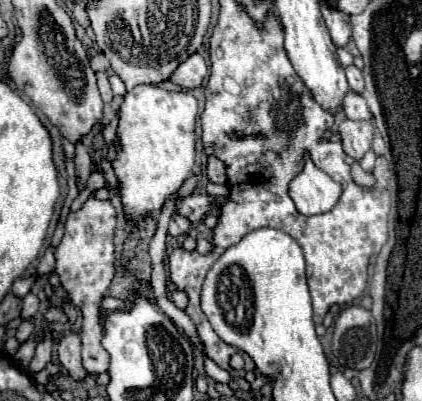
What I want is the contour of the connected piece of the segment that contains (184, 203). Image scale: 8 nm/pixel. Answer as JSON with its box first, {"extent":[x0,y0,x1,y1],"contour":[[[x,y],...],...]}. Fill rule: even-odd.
{"extent":[177,194,225,222],"contour":[[[189,194],[189,196],[179,198],[177,210],[189,222],[199,222],[209,212],[211,204],[221,204],[221,202],[225,202],[225,200],[223,198],[211,198],[207,194]]]}

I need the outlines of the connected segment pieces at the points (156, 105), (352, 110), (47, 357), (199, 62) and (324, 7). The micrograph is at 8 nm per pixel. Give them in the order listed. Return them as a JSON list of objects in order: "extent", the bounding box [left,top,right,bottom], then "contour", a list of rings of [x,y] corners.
[{"extent":[113,84,197,218],"contour":[[[139,84],[127,92],[119,110],[117,160],[113,170],[119,180],[119,196],[129,218],[157,214],[163,202],[191,176],[195,164],[197,100],[189,92],[169,92],[155,84]]]},{"extent":[343,90,371,120],"contour":[[[349,90],[343,98],[343,112],[351,120],[369,120],[371,118],[371,112],[367,108],[365,98],[353,90]]]},{"extent":[29,332,53,373],"contour":[[[48,332],[44,340],[36,347],[35,355],[29,365],[31,373],[39,372],[39,370],[42,370],[51,362],[53,346],[52,334]]]},{"extent":[171,54,207,90],"contour":[[[191,54],[185,62],[179,64],[179,68],[171,74],[171,82],[185,88],[185,90],[193,90],[199,88],[201,82],[207,76],[207,66],[205,60],[199,54]]]},{"extent":[321,2,351,46],"contour":[[[327,2],[321,4],[321,12],[323,12],[323,18],[325,18],[325,24],[331,32],[331,40],[335,46],[345,46],[351,38],[351,24],[347,20],[345,14],[341,14],[337,8],[329,6]]]}]

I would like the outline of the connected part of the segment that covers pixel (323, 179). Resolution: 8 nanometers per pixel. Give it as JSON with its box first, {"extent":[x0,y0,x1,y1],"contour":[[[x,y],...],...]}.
{"extent":[289,156,341,216],"contour":[[[306,156],[303,172],[297,174],[289,184],[289,194],[301,214],[313,216],[329,212],[329,208],[337,204],[341,196],[341,186],[325,172],[321,172]]]}

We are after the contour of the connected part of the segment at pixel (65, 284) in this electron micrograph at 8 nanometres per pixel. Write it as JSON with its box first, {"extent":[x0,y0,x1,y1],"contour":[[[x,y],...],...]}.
{"extent":[55,194,117,374],"contour":[[[93,194],[85,200],[83,208],[77,212],[71,212],[65,222],[65,234],[61,244],[55,250],[59,280],[67,297],[75,306],[79,306],[82,312],[81,340],[83,348],[87,348],[87,342],[95,342],[95,362],[87,366],[87,374],[101,374],[109,368],[109,354],[105,348],[101,348],[101,320],[99,320],[99,302],[103,298],[103,292],[109,288],[111,278],[115,274],[115,246],[113,246],[113,234],[117,226],[117,212],[109,200],[97,200]]]}

